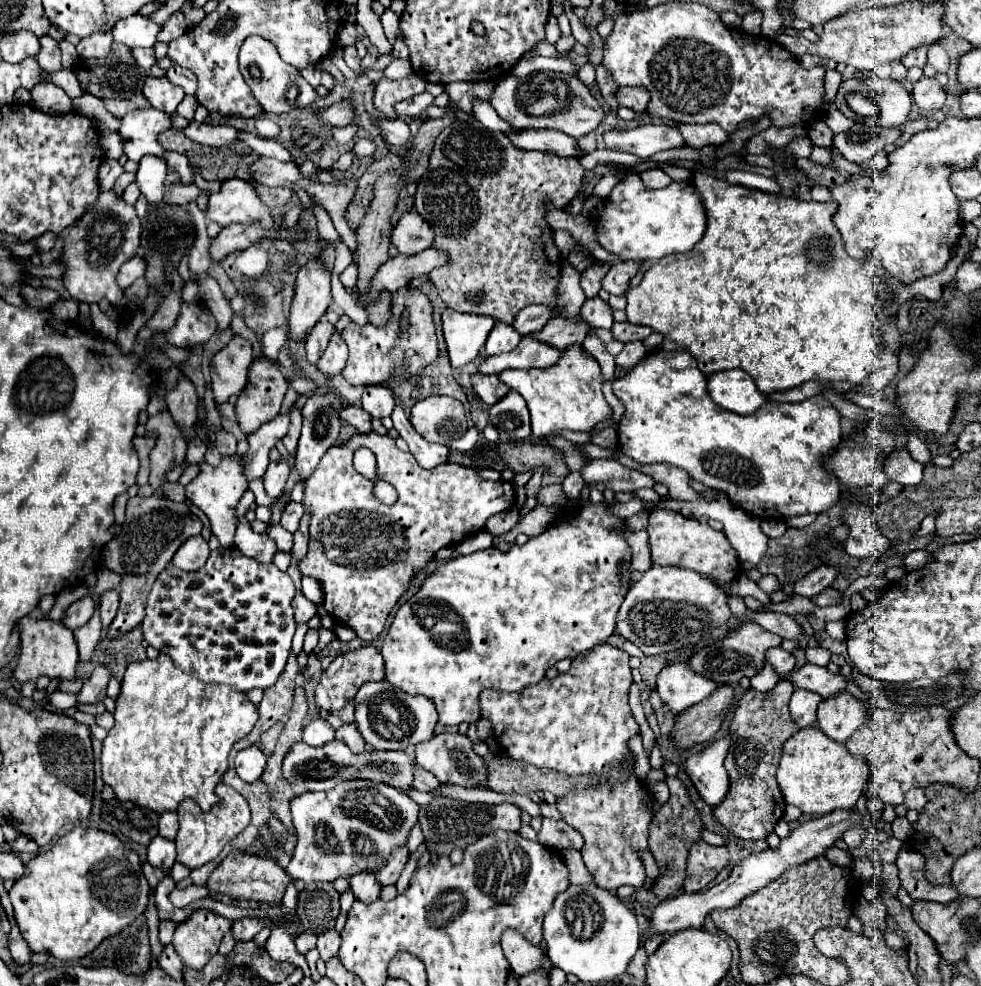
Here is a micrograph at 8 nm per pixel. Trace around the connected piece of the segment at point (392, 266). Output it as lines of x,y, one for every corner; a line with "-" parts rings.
427,248
417,256
397,254
395,258
389,258
385,264
379,266
377,274
373,276
373,282
369,284
369,294
357,292
359,306
365,308
365,302
373,302
373,298
377,298
381,290
397,292
399,288
407,286
413,278
419,278
421,274
429,274
433,268
443,266
445,262
447,256
433,248

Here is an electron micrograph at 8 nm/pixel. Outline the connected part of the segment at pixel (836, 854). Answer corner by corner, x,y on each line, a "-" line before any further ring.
831,846
829,850
825,850
825,858
829,858
829,862
837,864
837,866
849,866
853,862
853,858
849,856
849,852
843,852
835,846

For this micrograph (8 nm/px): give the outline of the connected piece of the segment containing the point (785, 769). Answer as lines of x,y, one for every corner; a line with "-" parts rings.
811,726
811,728
799,730
795,736
791,736
783,744
783,756
777,768
777,784
787,804
797,806
803,814
825,816
825,814
831,814
833,810
851,810
857,798
865,790
867,774
869,774
869,764
865,762
865,758
853,758
853,754
849,754
843,742
835,742
827,734
823,734
821,728

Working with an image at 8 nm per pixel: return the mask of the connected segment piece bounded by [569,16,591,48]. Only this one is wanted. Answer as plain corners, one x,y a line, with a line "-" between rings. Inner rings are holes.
573,16
573,18
569,18
571,20
571,30
573,30
573,36
575,36
575,40
579,40
581,44
585,44
587,48
591,46
591,38
589,38
589,32
583,28
583,24
581,22
577,22
577,16

